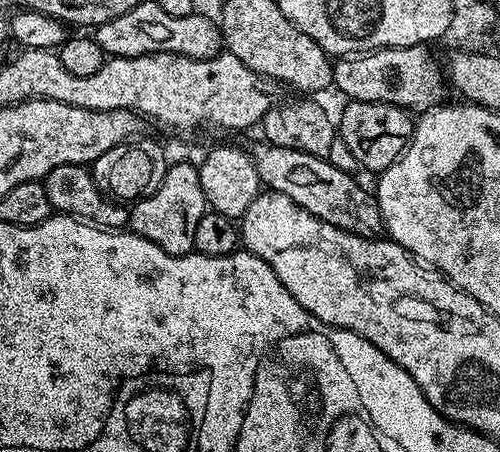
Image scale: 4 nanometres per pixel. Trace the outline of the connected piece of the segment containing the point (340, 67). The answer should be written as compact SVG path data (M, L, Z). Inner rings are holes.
M414 45L404 49L376 49L373 53L339 59L334 62L331 79L334 88L353 101L376 101L386 105L398 105L408 111L426 111L440 104L449 93L445 73L435 62L427 45Z

